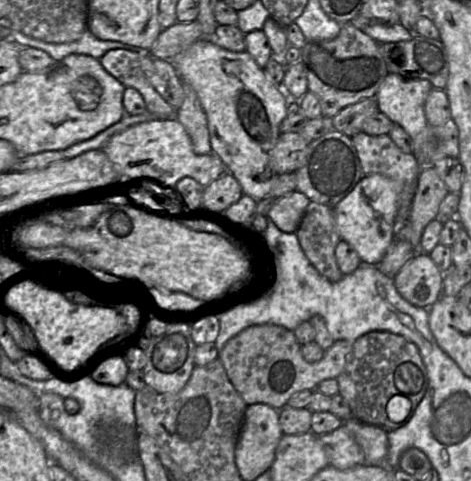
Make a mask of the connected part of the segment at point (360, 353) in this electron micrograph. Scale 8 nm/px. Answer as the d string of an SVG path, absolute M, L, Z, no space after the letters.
M381 330L366 333L353 342L345 368L336 379L339 394L349 405L352 416L386 430L397 429L410 420L428 387L427 371L417 346L403 336Z

